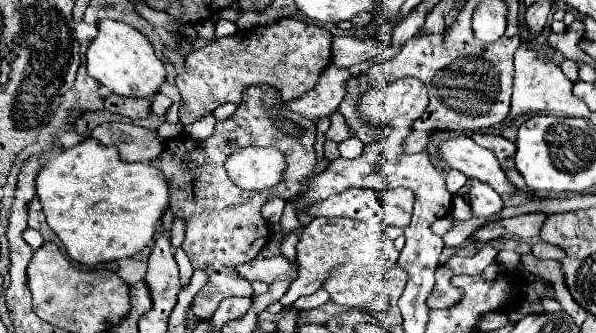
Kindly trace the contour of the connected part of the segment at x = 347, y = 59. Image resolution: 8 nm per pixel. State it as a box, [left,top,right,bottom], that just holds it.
[332,36,384,66]

